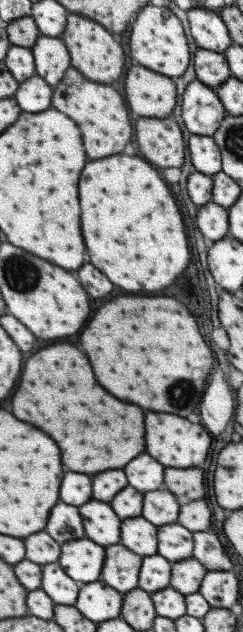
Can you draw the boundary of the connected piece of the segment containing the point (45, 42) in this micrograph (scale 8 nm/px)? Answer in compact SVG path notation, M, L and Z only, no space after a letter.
M40 35L30 48L36 75L48 85L54 86L69 69L70 58L61 38Z

